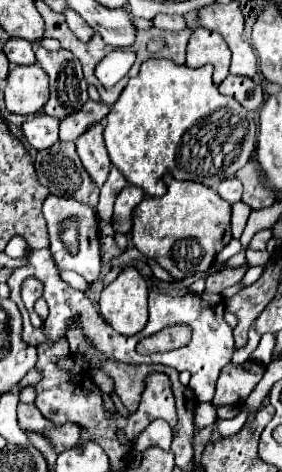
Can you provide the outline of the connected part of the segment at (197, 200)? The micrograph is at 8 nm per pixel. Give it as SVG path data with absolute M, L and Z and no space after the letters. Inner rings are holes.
M165 175L167 193L163 197L145 197L133 211L131 241L149 259L155 259L177 281L207 271L217 253L233 239L231 205L217 191L195 181L177 181Z

